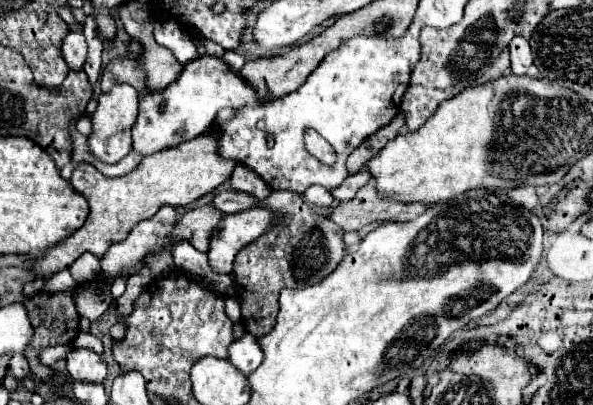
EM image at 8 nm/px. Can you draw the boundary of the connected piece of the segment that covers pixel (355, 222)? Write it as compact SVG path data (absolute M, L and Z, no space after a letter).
M374 181L364 185L358 195L352 201L340 203L332 209L330 219L342 227L342 231L358 231L368 225L378 225L390 221L390 217L404 213L408 205L394 203L388 199L378 199L378 193L374 191Z

